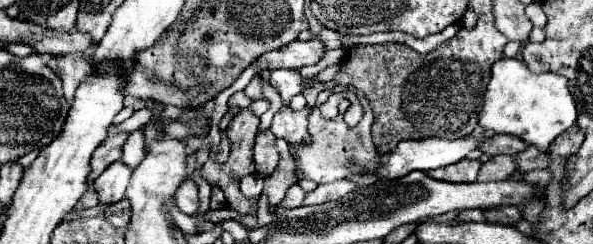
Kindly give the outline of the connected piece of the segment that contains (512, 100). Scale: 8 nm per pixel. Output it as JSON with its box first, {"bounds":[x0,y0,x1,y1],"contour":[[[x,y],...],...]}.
{"bounds":[479,58,577,152],"contour":[[[501,58],[493,64],[491,80],[485,92],[483,110],[479,116],[479,126],[495,134],[519,136],[527,144],[535,146],[539,152],[545,152],[549,144],[575,126],[577,108],[575,100],[567,88],[567,80],[559,74],[545,72],[533,74],[527,64],[519,58]]]}

